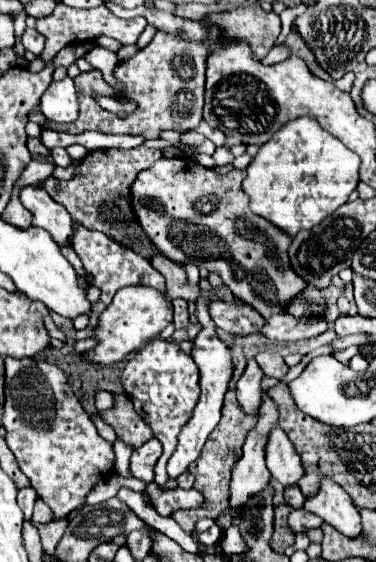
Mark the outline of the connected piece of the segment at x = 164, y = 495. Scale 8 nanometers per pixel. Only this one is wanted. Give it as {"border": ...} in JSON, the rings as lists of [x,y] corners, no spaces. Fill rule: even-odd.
{"border":[[[150,482],[146,484],[144,492],[152,498],[154,508],[162,516],[170,516],[174,510],[180,510],[180,508],[198,508],[202,504],[202,496],[196,490],[160,488],[156,482]]]}

